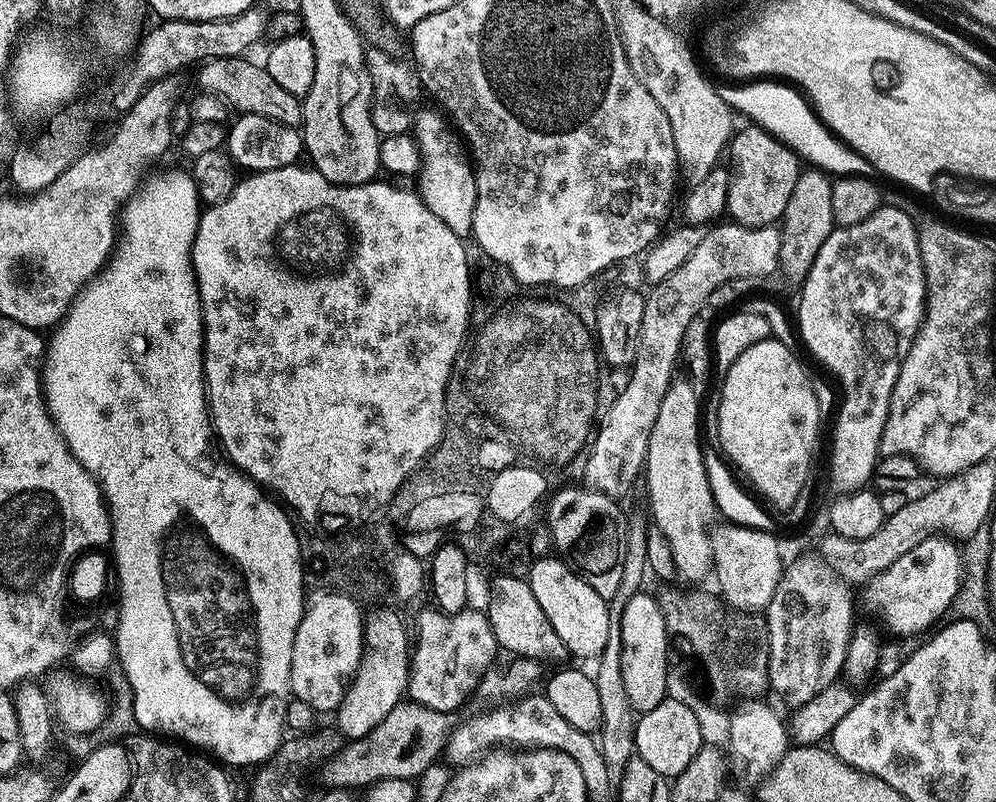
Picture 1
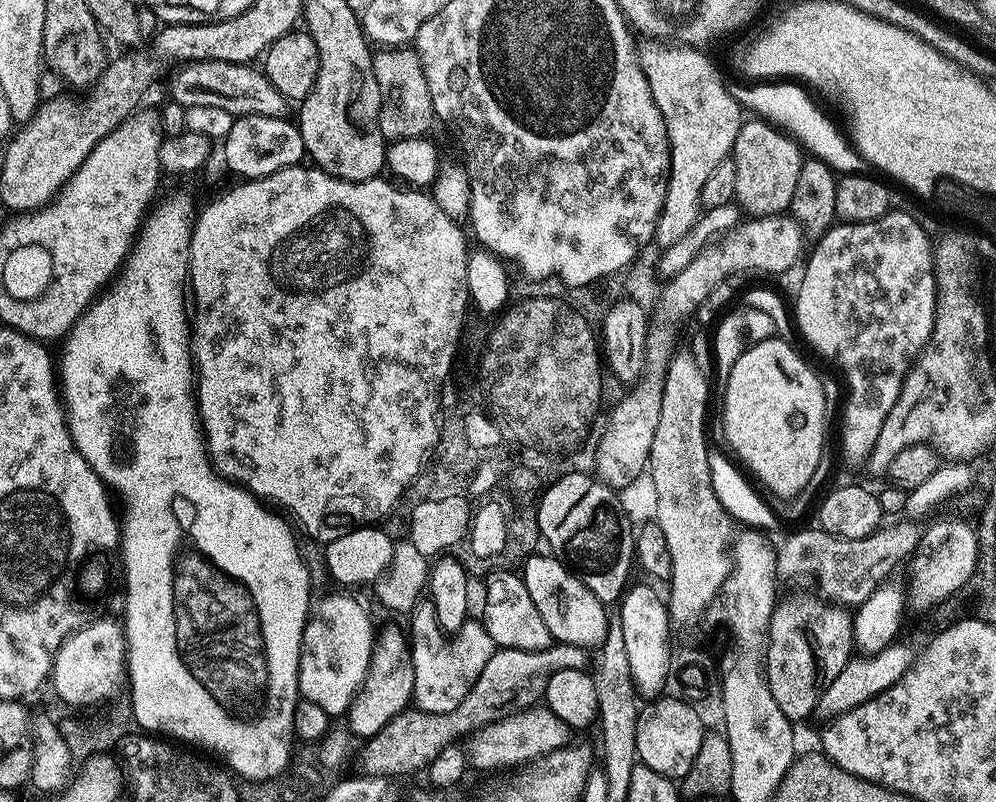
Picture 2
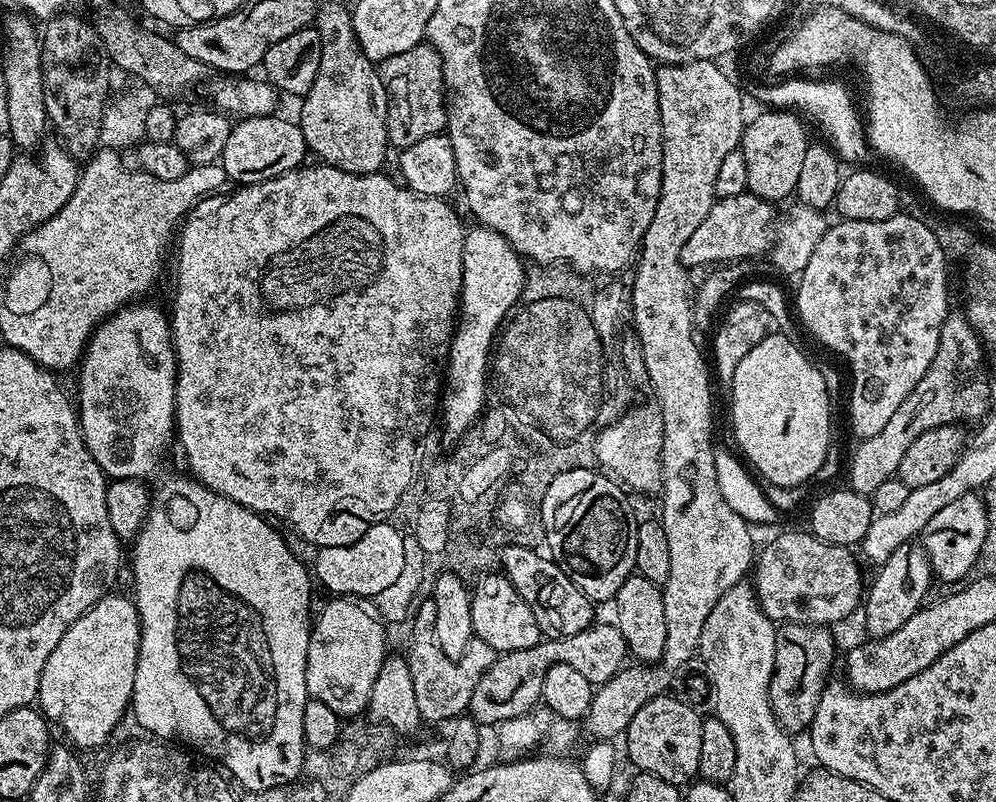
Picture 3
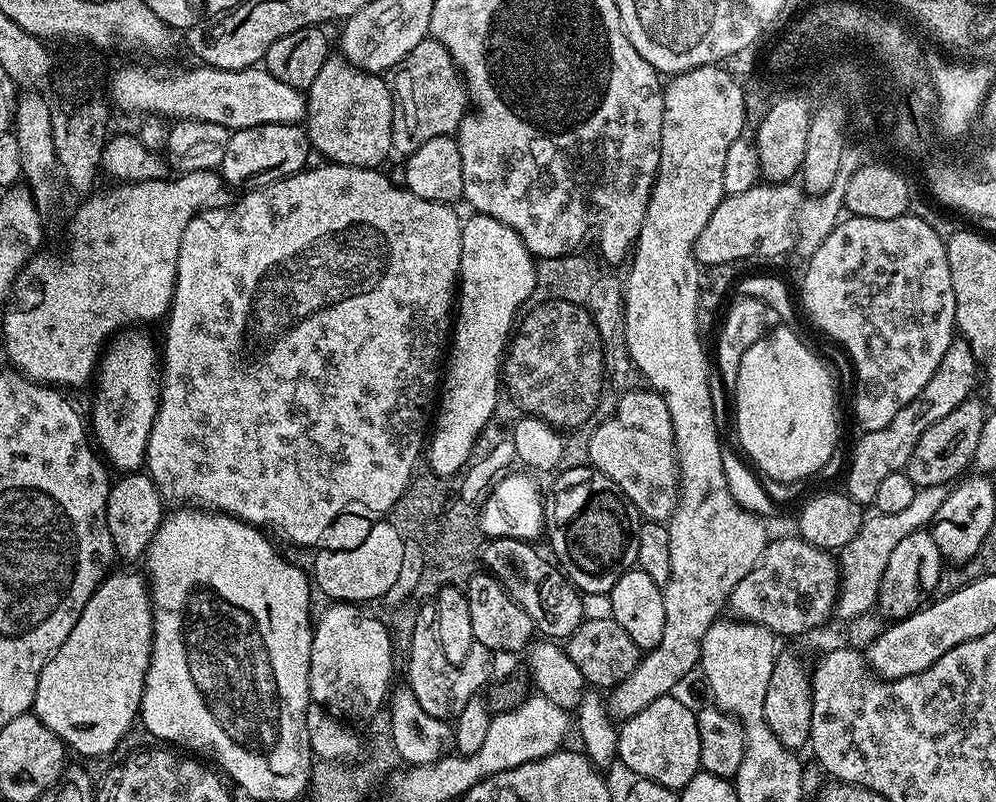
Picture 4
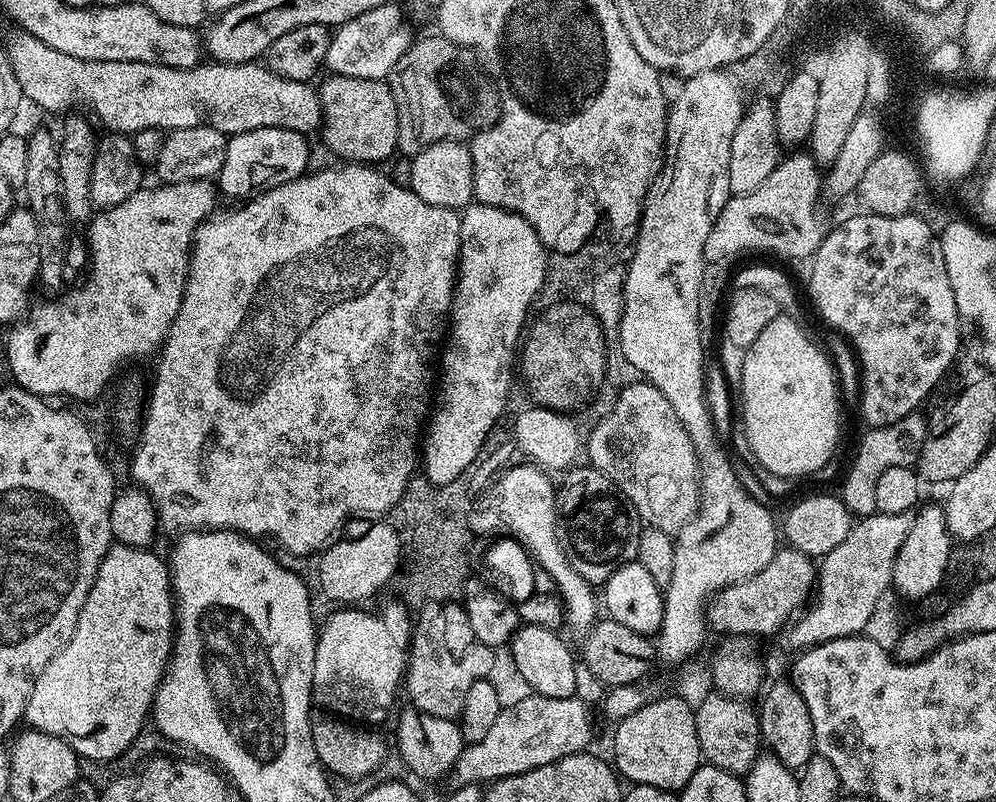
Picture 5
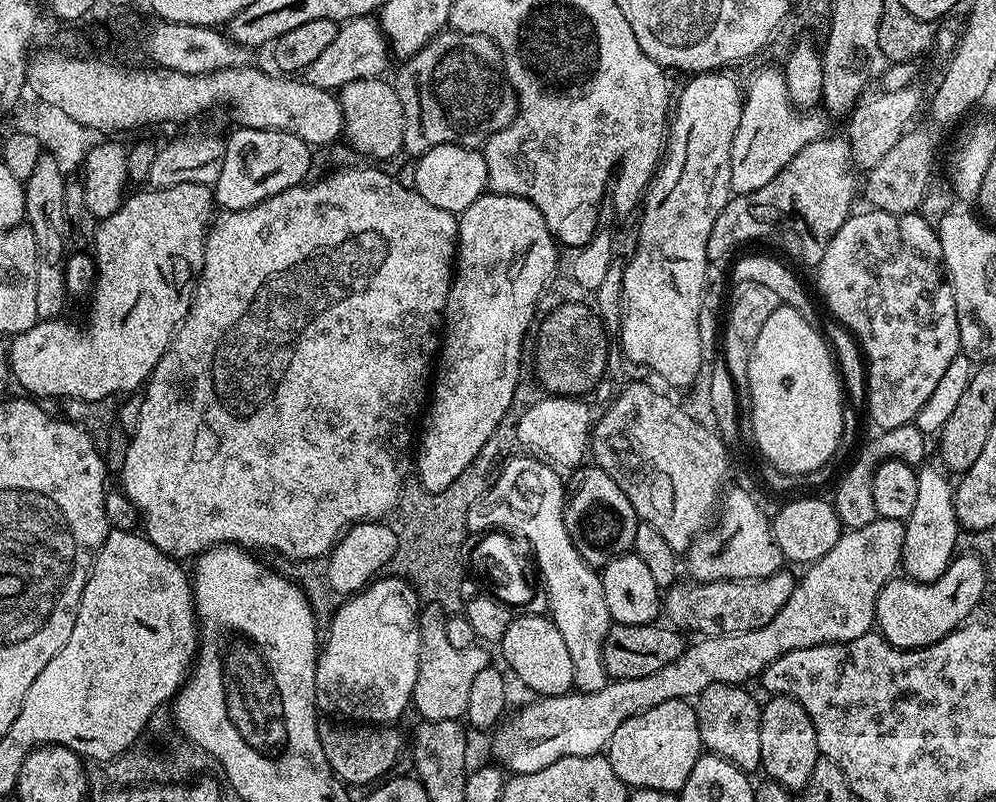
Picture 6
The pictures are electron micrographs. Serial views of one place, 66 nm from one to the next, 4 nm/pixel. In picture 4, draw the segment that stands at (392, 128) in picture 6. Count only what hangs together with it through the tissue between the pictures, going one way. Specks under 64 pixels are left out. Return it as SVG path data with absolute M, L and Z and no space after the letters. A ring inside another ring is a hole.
M330 58L318 70L318 78L306 90L308 143L324 155L325 161L355 168L379 169L392 151L392 90L389 81L375 72L363 72L343 58Z

